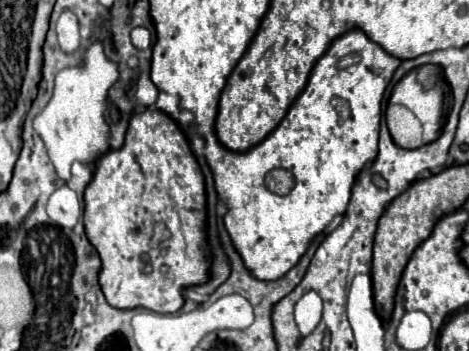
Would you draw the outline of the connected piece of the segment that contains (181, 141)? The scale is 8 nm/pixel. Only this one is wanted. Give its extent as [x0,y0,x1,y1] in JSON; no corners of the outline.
[83,108,211,314]

